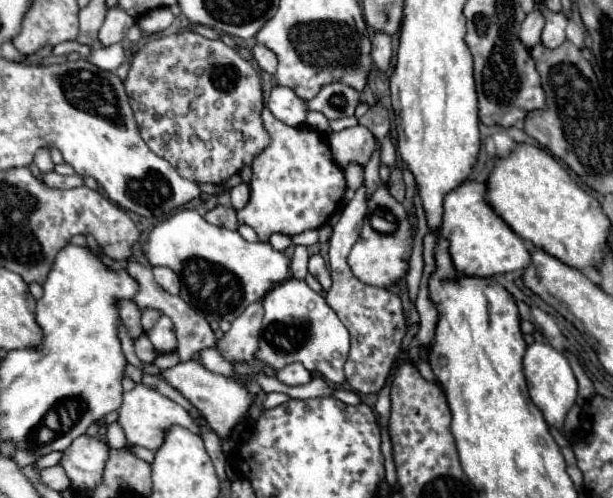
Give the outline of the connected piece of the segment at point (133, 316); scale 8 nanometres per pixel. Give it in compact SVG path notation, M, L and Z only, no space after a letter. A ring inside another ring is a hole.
M123 301L119 305L119 317L123 319L123 323L125 323L125 327L127 327L127 331L129 331L129 335L133 339L143 333L143 329L141 329L141 313L139 313L139 309L137 309L137 305L133 301Z

